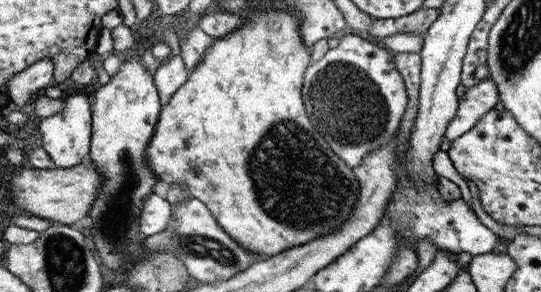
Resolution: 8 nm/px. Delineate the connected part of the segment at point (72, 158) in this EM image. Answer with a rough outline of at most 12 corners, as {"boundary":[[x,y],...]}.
{"boundary":[[86,96],[64,97],[63,110],[38,124],[41,148],[56,168],[88,158]]}

